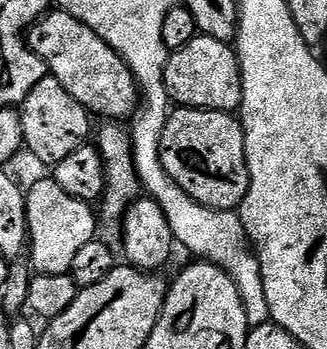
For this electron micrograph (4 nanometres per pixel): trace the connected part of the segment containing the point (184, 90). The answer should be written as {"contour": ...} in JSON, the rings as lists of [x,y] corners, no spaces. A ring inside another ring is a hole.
{"contour":[[[196,34],[189,45],[170,52],[165,69],[165,85],[172,104],[202,111],[238,112],[243,103],[243,82],[236,48],[208,35]]]}

